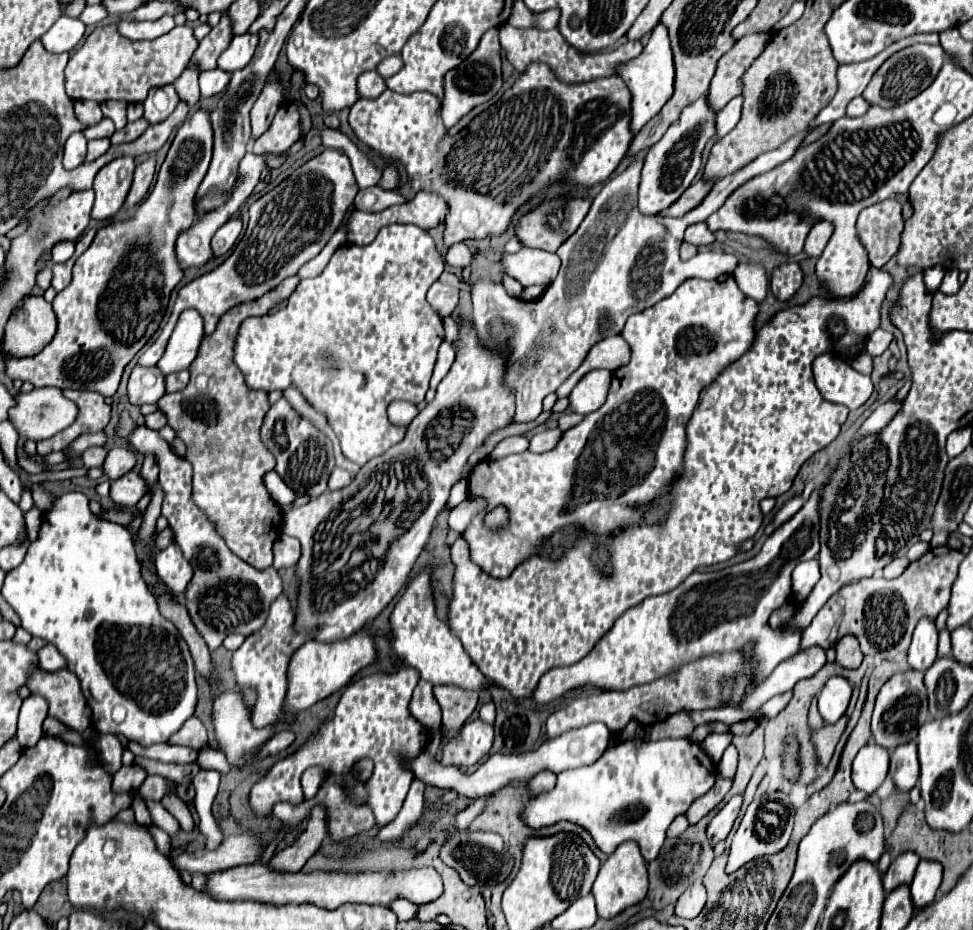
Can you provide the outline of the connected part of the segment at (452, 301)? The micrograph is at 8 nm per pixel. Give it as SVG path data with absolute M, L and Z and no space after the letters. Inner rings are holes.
M433 283L433 287L429 287L429 291L427 291L427 301L429 301L437 315L447 319L457 309L459 302L458 293L459 289L451 287L451 285ZM447 295L449 296L447 297Z

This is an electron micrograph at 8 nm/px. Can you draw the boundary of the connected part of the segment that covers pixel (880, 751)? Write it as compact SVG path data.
M875 741L861 747L853 761L853 783L863 793L871 795L887 777L889 769L889 751Z

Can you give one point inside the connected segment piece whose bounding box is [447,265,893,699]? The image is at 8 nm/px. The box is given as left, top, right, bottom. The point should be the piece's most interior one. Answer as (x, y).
(754, 426)

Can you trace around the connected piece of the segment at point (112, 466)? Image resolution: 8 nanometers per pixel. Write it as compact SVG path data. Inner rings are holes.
M115 447L107 453L107 459L103 463L103 473L109 481L115 481L123 477L127 471L131 471L135 465L135 455L129 449Z

